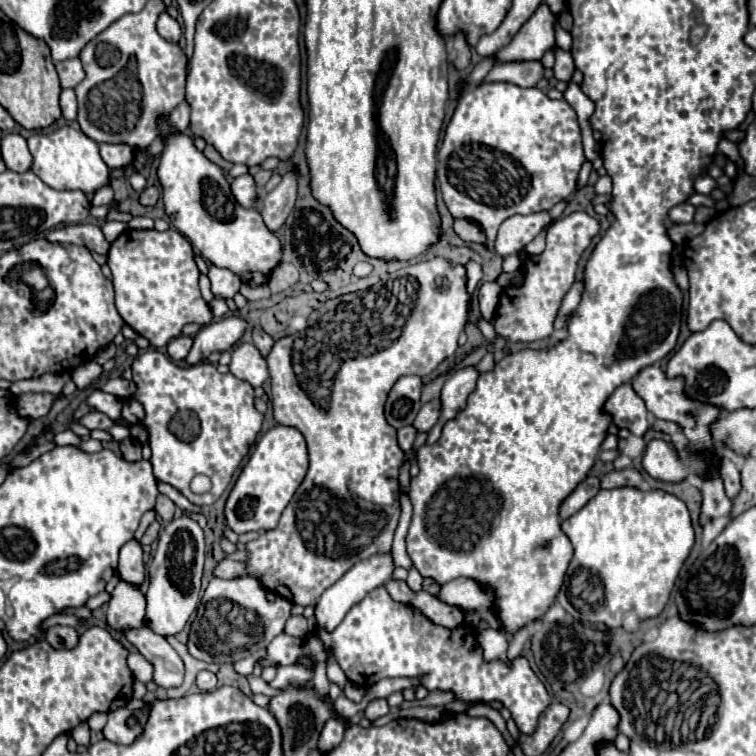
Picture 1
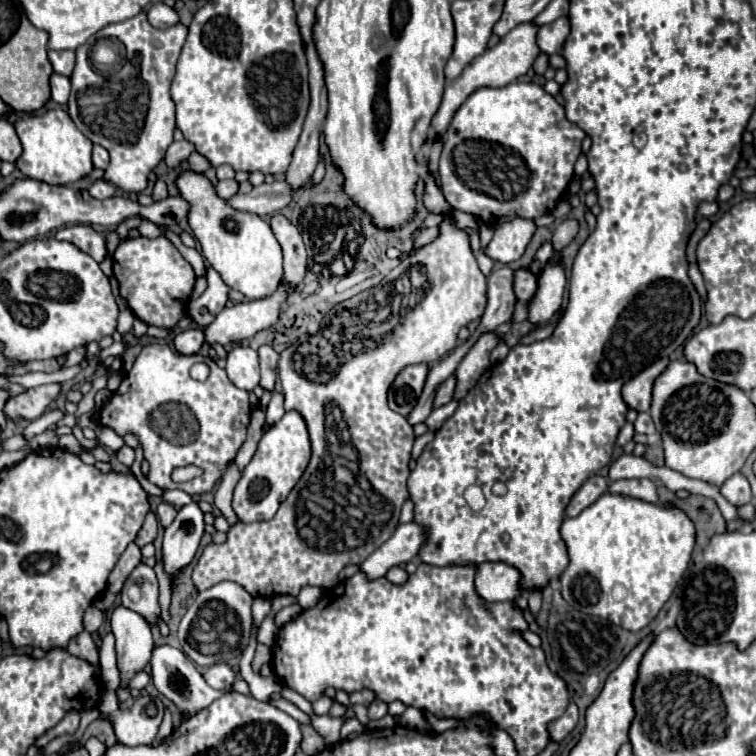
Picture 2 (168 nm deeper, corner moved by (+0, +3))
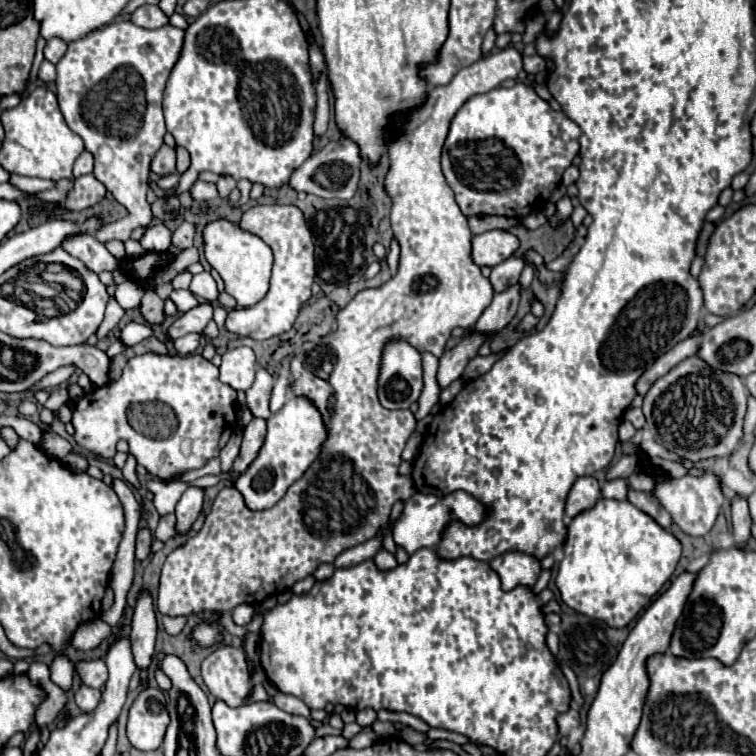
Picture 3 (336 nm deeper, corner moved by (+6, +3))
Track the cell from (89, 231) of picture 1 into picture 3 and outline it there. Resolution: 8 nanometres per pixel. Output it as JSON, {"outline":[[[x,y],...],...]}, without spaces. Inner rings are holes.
{"outline":[[[75,233],[65,237],[61,247],[83,261],[91,271],[101,273],[101,271],[113,271],[117,265],[117,259],[105,249],[103,243],[99,243],[91,233]]]}

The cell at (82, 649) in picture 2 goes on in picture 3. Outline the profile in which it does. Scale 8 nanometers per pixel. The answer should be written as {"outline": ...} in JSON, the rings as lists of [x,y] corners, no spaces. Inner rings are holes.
{"outline":[[[89,659],[89,661],[77,661],[75,669],[87,687],[101,687],[107,681],[107,667],[103,659]]]}

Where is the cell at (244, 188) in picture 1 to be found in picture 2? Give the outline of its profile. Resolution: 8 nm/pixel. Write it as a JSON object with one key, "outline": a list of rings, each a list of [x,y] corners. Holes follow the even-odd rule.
{"outline":[[[235,179],[219,181],[219,183],[215,185],[215,193],[217,193],[219,197],[223,197],[223,199],[231,199],[231,197],[237,193],[237,189],[239,189],[239,185],[237,185]]]}

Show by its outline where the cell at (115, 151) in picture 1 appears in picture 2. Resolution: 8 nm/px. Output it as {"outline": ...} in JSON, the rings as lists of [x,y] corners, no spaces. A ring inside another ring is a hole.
{"outline":[[[95,145],[93,147],[93,167],[95,169],[105,169],[107,165],[109,165],[109,153],[101,145]]]}

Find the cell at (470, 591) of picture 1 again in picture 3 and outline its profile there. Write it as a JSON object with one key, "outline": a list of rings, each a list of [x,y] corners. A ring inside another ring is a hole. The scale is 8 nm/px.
{"outline":[[[503,553],[501,557],[491,559],[489,567],[499,575],[503,591],[511,591],[519,585],[533,587],[541,573],[539,561],[525,553]]]}

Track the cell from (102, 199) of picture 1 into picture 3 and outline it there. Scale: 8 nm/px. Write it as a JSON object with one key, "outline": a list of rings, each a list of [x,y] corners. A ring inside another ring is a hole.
{"outline":[[[83,175],[75,179],[75,187],[69,191],[65,207],[69,211],[83,211],[87,207],[97,205],[105,197],[107,189],[101,181],[95,179],[95,175]]]}

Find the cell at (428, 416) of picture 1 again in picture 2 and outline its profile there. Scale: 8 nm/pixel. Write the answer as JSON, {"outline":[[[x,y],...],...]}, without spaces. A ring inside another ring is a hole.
{"outline":[[[451,375],[447,381],[443,381],[443,385],[437,389],[435,407],[441,407],[441,405],[449,403],[453,399],[453,393],[455,393],[455,375]]]}

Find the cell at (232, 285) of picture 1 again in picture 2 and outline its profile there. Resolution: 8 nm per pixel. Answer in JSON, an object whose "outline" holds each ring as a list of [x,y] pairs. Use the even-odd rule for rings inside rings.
{"outline":[[[213,267],[207,269],[207,281],[209,281],[207,291],[199,299],[191,301],[187,307],[191,321],[201,329],[211,325],[211,321],[217,317],[217,313],[225,307],[225,303],[229,299],[227,297],[229,287],[223,283],[223,279],[219,277],[219,273]]]}

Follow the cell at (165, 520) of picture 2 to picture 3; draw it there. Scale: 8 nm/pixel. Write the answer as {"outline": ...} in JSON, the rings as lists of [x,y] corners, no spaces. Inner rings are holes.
{"outline":[[[169,513],[169,515],[163,515],[159,519],[157,531],[155,531],[155,539],[159,539],[161,543],[167,543],[173,535],[175,535],[175,515]]]}

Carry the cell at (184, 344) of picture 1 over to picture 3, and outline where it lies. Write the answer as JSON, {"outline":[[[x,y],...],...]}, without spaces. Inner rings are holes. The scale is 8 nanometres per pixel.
{"outline":[[[189,333],[189,335],[183,335],[183,337],[175,339],[173,345],[175,345],[175,349],[177,349],[179,355],[191,355],[191,353],[197,351],[199,339],[201,339],[199,333]]]}

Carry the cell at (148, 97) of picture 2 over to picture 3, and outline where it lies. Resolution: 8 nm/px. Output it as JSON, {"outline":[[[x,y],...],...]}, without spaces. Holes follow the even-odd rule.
{"outline":[[[115,21],[103,29],[97,29],[97,33],[91,33],[85,41],[69,43],[67,53],[57,63],[55,93],[61,113],[69,129],[75,131],[85,141],[85,149],[93,153],[93,175],[129,211],[127,217],[109,225],[105,223],[93,233],[101,243],[111,239],[127,241],[135,227],[147,227],[153,219],[151,207],[145,199],[149,189],[147,179],[151,159],[163,145],[163,89],[179,57],[183,35],[185,31],[173,25],[149,31],[133,25],[131,21]],[[103,145],[111,149],[109,163],[99,159],[99,149]]]}

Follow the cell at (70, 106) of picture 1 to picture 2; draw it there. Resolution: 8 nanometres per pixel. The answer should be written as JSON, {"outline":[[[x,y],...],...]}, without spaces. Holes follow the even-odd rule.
{"outline":[[[51,73],[49,87],[51,87],[51,99],[57,101],[59,105],[65,105],[67,99],[69,99],[69,93],[71,93],[69,77],[63,77],[59,73]]]}

